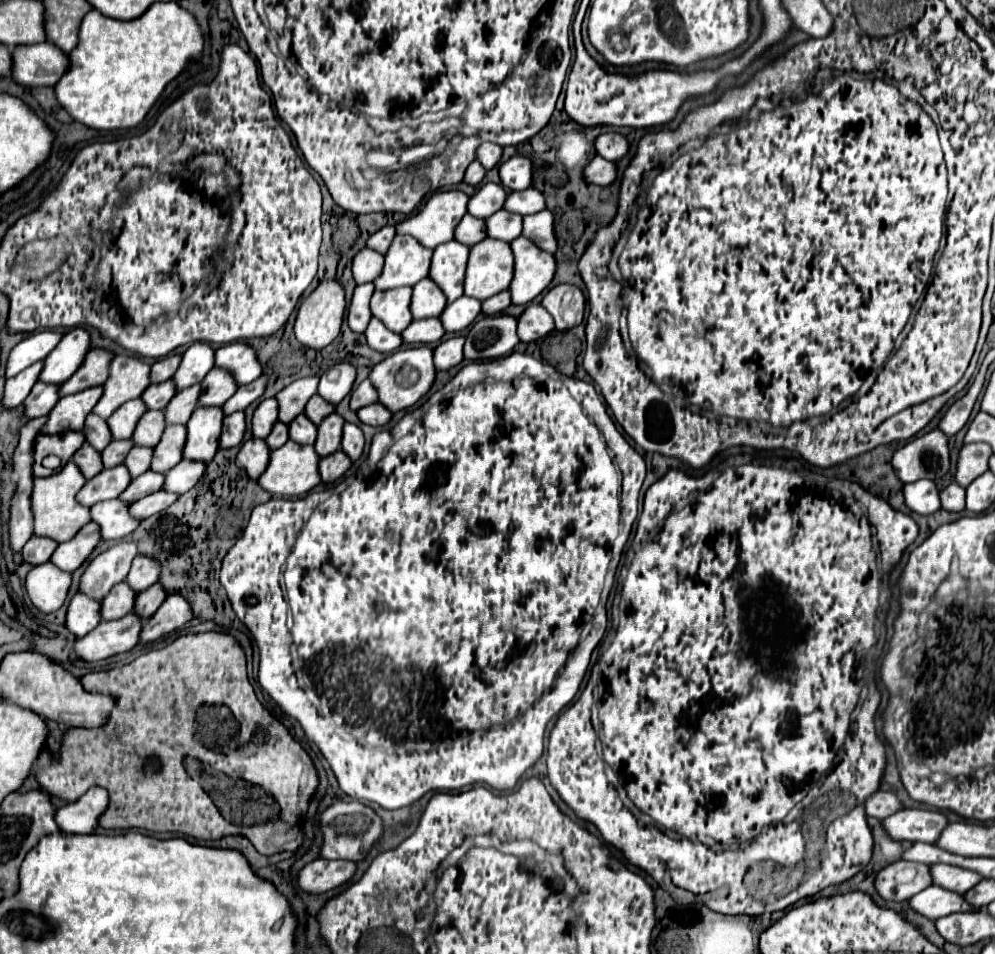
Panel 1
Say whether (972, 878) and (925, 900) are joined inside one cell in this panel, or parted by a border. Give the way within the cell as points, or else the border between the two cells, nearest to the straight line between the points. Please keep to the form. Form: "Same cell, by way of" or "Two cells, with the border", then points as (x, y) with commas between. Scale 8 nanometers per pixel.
Two cells, with the border (931, 884), (935, 886), (940, 886), (942, 887), (942, 889), (952, 890), (954, 893), (959, 893), (960, 895), (963, 895)

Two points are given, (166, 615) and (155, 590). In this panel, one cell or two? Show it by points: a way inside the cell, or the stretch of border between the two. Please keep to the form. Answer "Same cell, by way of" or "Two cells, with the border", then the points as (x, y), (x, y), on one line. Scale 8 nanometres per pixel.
Two cells, with the border (145, 620), (148, 620), (150, 617), (152, 617), (152, 615), (160, 608), (160, 605), (163, 604), (164, 599), (167, 597), (167, 595)

